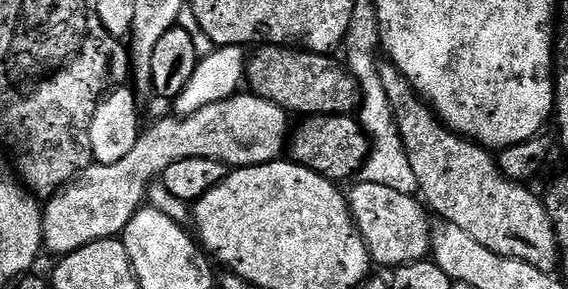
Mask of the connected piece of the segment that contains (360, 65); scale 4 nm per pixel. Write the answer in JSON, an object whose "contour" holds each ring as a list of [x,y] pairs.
{"contour":[[[349,40],[347,68],[360,80],[360,107],[358,120],[366,130],[372,142],[372,152],[362,170],[363,180],[378,183],[382,187],[391,187],[399,193],[415,194],[418,190],[418,179],[414,176],[414,167],[410,167],[410,159],[406,155],[406,147],[402,143],[402,135],[398,131],[398,123],[394,111],[390,107],[390,99],[386,97],[386,87],[382,87],[380,78],[381,62],[376,61],[372,52],[378,49],[377,42]]]}

